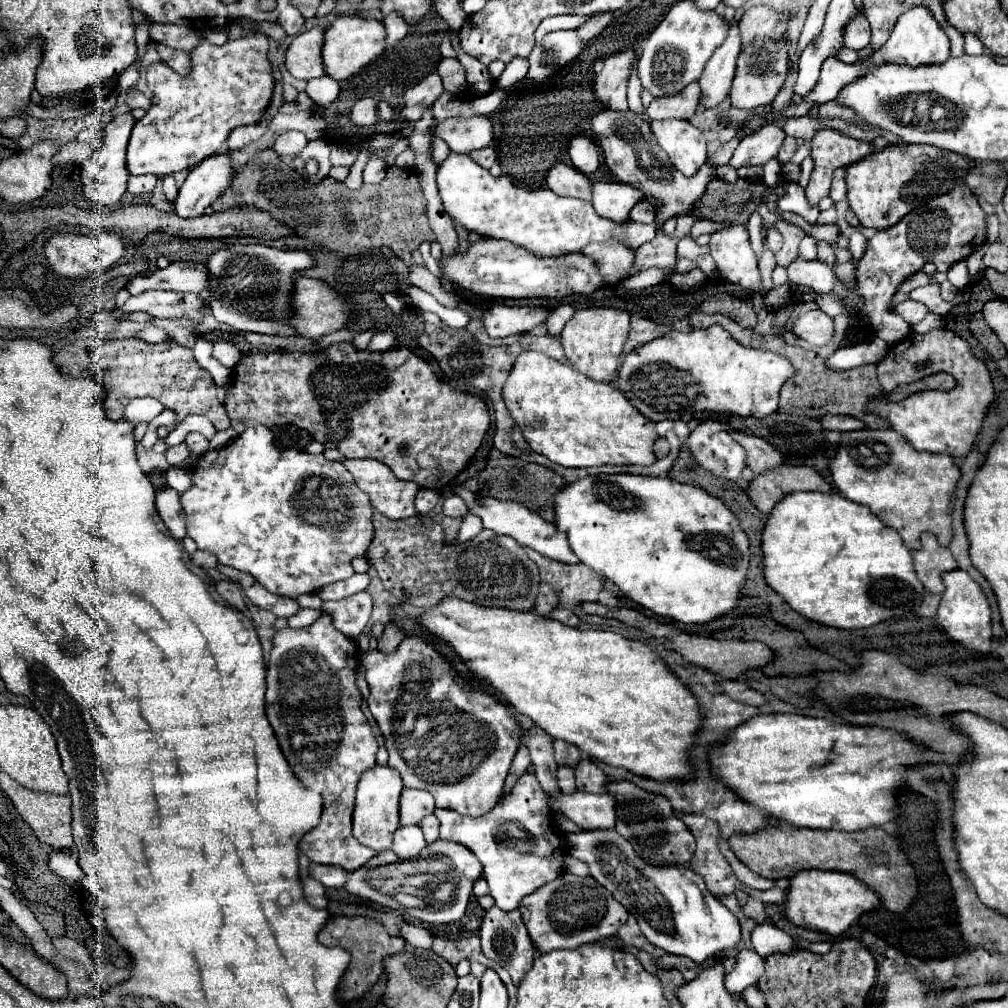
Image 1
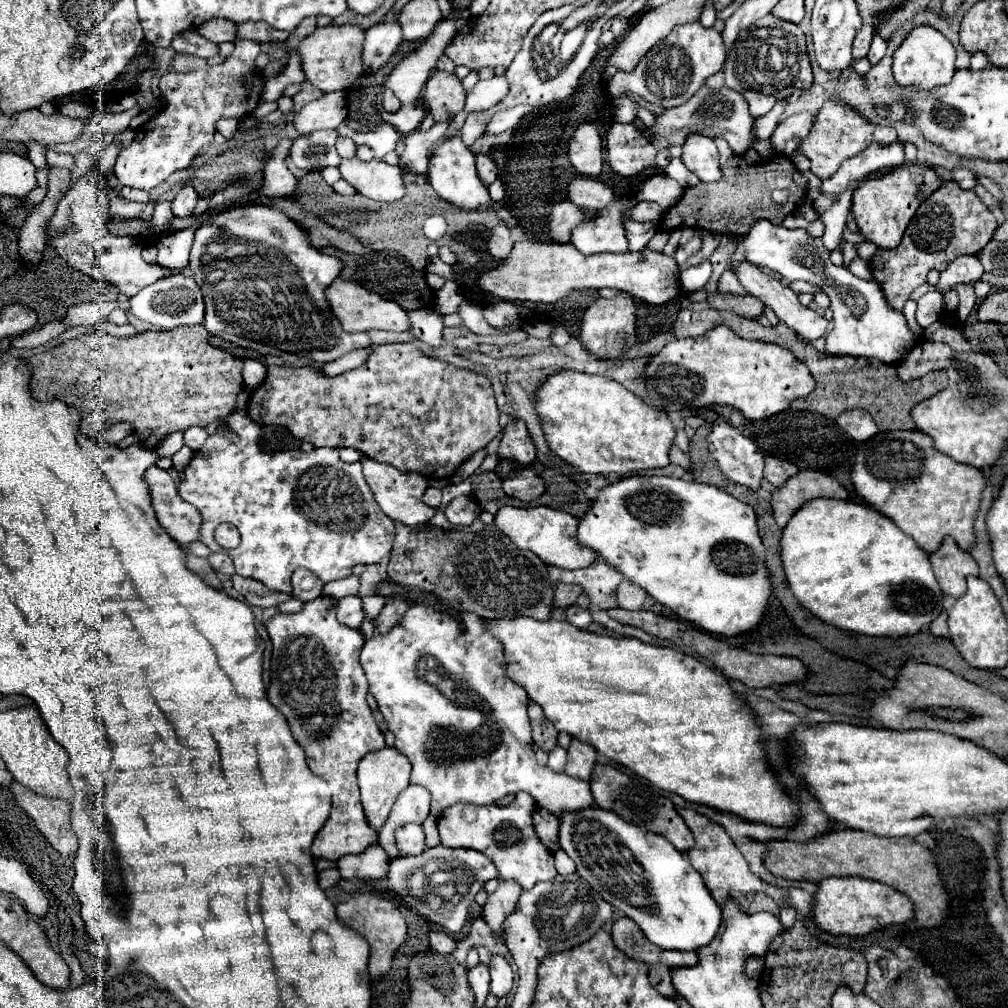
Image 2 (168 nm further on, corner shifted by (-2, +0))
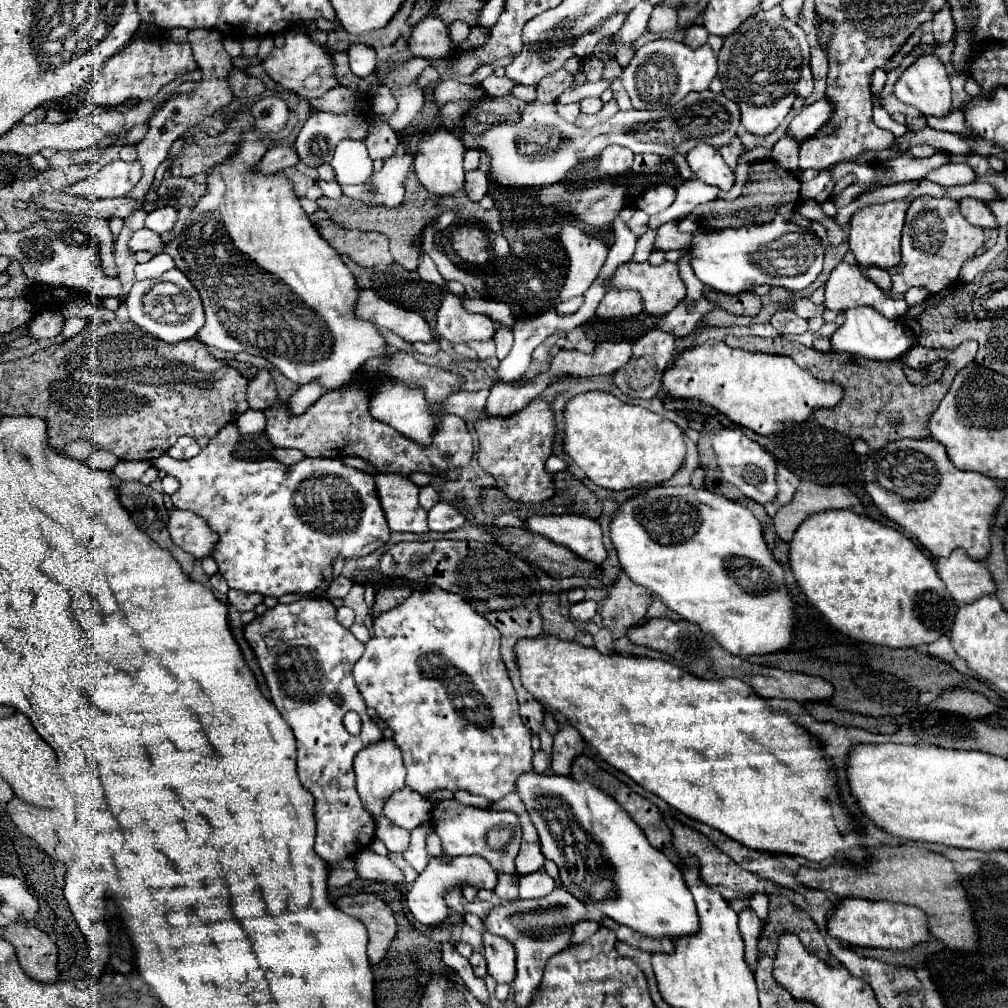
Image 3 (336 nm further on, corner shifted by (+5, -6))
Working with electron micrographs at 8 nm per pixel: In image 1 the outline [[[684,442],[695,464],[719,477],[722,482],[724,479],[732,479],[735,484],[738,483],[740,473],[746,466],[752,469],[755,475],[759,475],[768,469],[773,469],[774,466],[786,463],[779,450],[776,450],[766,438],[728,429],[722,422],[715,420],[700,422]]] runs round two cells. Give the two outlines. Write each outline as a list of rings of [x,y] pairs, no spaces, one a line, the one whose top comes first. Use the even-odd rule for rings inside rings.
[[[715,420],[700,422],[684,442],[699,468],[719,477],[722,482],[724,479],[732,479],[735,484],[738,483],[740,473],[747,466],[745,450],[738,442],[734,441],[729,434],[729,429],[722,422]]]
[[[729,429],[729,434],[744,448],[746,465],[755,475],[786,463],[779,450],[776,450],[766,438],[731,429]]]

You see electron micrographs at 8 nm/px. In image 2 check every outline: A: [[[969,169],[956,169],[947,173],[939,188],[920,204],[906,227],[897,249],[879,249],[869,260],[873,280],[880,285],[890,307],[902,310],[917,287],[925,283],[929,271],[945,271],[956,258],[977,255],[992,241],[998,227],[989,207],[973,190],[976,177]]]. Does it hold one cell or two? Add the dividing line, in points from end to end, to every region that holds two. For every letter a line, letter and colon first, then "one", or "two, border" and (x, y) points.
A: two, border (947, 178), (955, 180), (963, 188), (972, 190)

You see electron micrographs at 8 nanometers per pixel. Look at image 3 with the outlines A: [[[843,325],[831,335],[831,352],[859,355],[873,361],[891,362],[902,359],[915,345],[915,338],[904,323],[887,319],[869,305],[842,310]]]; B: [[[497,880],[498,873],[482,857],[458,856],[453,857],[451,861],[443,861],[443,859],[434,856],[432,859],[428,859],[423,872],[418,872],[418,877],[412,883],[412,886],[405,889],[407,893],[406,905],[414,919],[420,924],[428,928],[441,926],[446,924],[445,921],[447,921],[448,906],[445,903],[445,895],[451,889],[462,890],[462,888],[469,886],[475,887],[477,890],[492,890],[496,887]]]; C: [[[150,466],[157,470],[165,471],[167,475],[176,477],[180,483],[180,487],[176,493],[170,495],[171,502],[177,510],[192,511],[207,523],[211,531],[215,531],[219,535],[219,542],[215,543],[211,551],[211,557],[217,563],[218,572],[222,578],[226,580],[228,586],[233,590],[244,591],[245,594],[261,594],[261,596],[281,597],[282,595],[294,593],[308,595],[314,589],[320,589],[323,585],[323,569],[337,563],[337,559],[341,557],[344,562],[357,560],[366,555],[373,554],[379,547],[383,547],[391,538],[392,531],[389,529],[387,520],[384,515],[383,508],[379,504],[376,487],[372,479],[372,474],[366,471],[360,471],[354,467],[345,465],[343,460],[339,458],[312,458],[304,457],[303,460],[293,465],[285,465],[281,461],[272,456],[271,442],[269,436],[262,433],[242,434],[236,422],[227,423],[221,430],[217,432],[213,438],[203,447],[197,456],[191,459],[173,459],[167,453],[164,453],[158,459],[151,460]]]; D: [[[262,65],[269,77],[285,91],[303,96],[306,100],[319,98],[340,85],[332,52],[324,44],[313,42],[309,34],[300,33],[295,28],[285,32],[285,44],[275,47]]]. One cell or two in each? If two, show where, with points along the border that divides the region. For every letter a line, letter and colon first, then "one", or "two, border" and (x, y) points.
A: one
B: one
C: one
D: one

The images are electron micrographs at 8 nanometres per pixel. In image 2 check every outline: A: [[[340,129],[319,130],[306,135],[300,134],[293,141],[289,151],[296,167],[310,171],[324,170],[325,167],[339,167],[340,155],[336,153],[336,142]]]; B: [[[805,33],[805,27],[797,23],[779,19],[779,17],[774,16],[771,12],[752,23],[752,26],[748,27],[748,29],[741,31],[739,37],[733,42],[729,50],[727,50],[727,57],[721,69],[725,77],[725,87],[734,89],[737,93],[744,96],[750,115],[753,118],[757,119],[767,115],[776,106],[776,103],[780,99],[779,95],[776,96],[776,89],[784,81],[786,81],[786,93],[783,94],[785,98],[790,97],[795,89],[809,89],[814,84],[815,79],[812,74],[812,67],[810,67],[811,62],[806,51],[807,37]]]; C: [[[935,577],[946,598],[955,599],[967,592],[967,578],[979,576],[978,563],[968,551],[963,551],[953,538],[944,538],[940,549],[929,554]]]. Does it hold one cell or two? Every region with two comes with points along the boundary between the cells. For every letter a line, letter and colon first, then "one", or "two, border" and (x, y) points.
A: one
B: one
C: one

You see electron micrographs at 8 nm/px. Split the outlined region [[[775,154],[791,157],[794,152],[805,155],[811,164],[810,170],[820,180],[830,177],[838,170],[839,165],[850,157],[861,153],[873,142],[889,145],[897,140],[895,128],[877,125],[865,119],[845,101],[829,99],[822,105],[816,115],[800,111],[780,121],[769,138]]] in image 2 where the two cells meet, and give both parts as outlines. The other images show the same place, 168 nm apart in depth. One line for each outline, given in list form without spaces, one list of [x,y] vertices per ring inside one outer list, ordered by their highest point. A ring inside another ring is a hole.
[[[829,99],[824,102],[822,109],[815,115],[810,134],[803,139],[800,145],[797,145],[795,153],[805,155],[811,164],[809,171],[823,180],[823,178],[833,175],[843,161],[855,157],[873,142],[889,145],[889,142],[893,142],[893,140],[897,140],[895,128],[872,123],[849,103]]]
[[[800,111],[780,121],[769,138],[775,154],[791,157],[797,145],[800,145],[803,139],[810,134],[814,120],[813,113]]]

